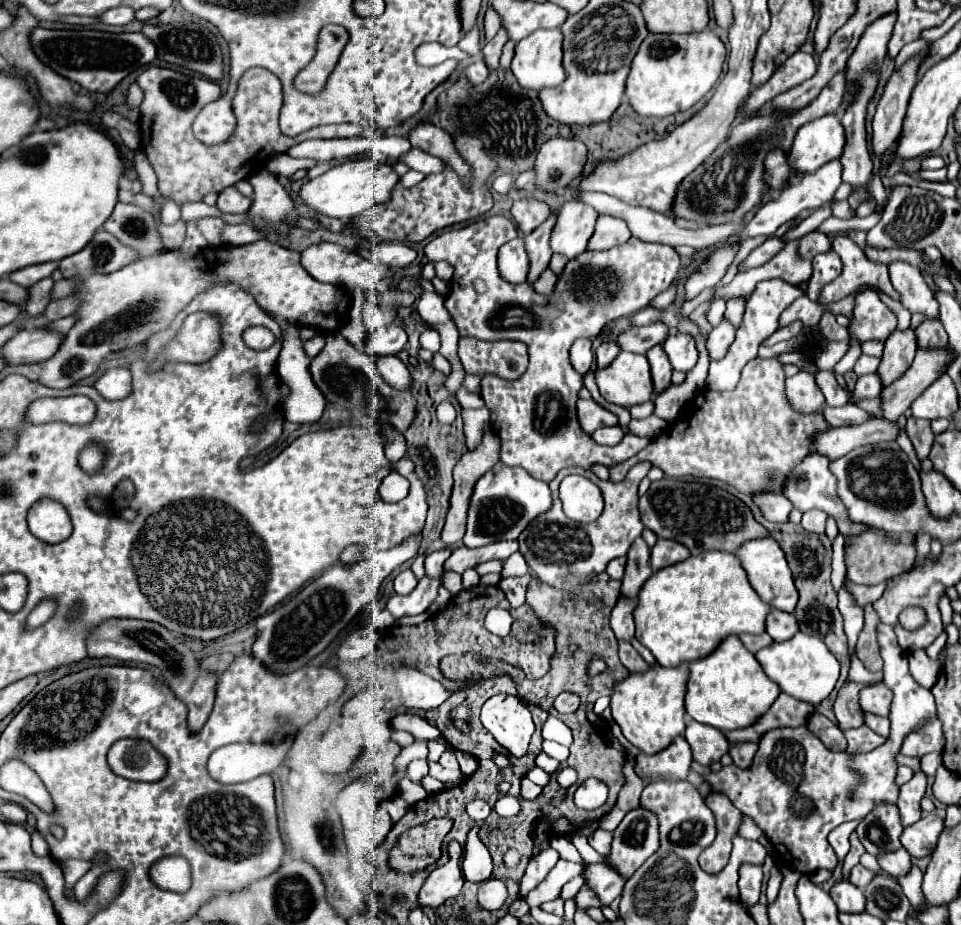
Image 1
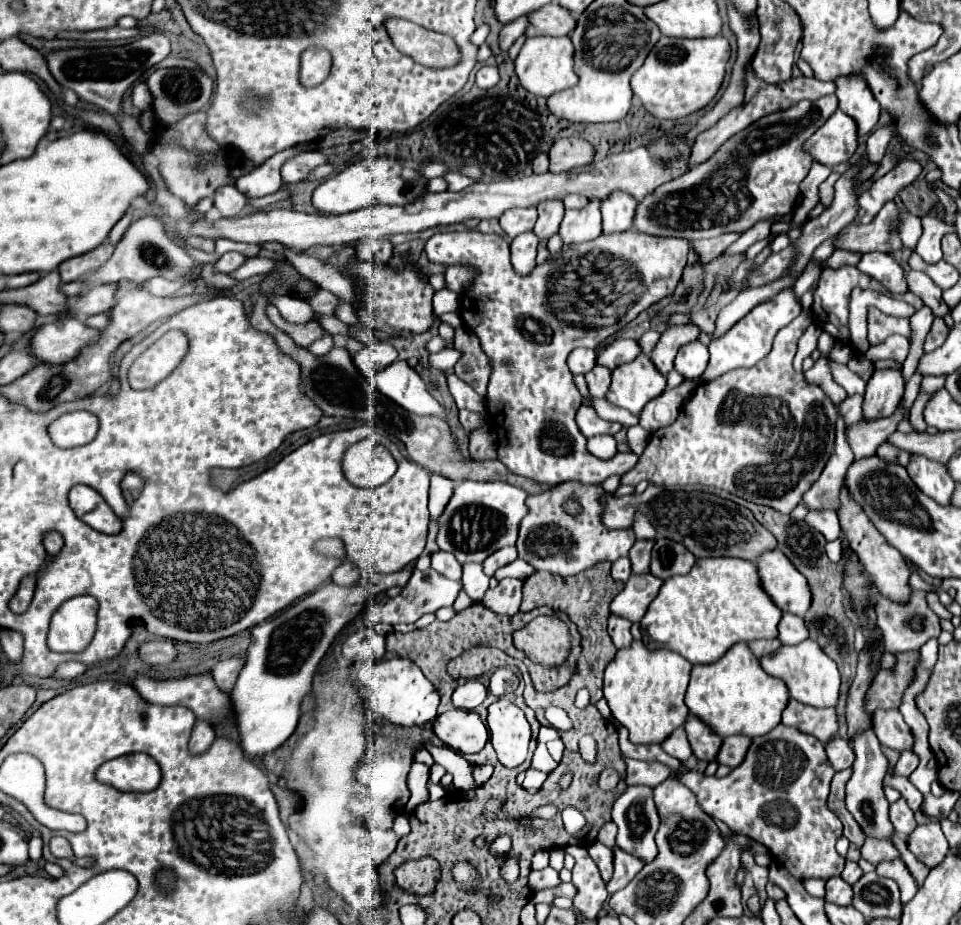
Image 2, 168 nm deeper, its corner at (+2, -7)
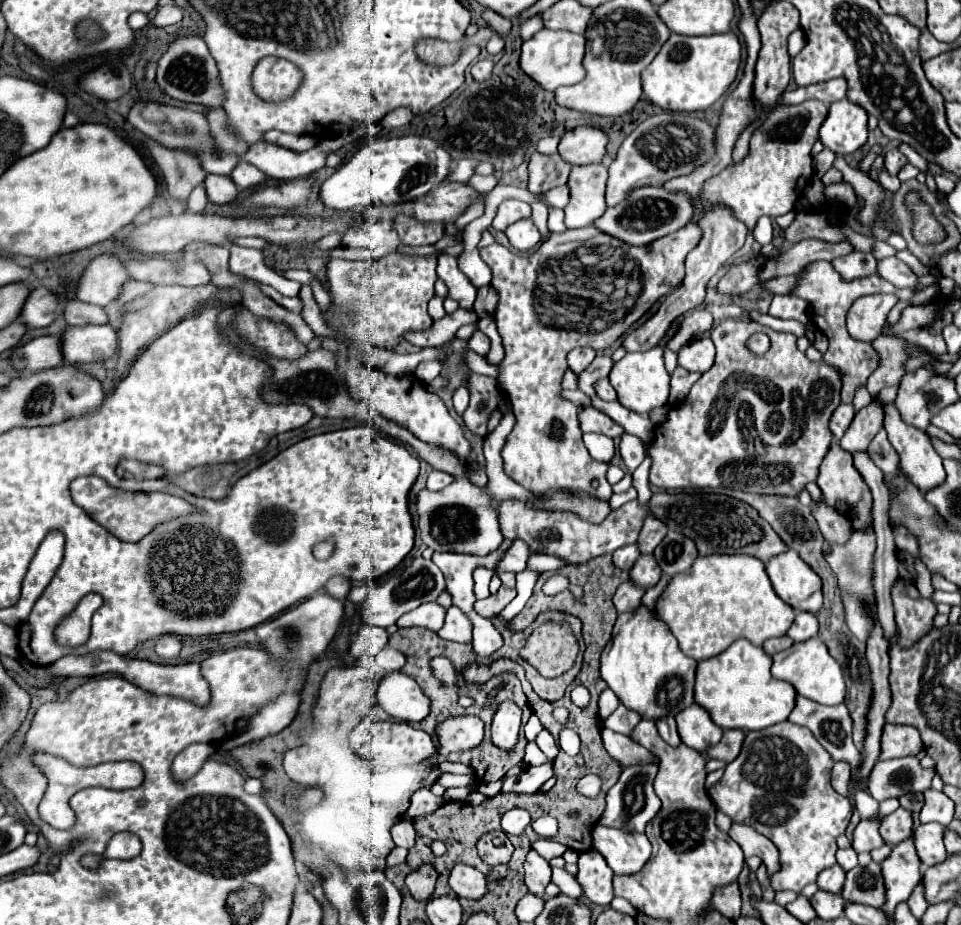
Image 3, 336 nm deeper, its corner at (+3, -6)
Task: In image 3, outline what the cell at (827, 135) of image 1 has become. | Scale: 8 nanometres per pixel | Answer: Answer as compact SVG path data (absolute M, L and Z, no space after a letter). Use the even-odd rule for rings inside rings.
M848 99L830 105L828 117L820 127L820 141L836 155L848 155L860 149L868 139L868 115Z

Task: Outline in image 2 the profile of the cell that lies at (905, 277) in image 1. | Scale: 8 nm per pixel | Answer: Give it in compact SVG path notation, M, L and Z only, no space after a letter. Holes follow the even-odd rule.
M867 252L867 254L861 256L861 260L857 262L855 268L861 270L863 274L875 278L877 282L881 282L893 294L907 292L907 282L903 278L905 270L889 254Z

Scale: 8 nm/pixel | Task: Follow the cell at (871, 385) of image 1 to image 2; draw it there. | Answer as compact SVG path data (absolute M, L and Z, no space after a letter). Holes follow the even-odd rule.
M849 396L841 406L837 406L839 414L845 420L845 426L857 424L861 420L861 404L863 404L861 396Z

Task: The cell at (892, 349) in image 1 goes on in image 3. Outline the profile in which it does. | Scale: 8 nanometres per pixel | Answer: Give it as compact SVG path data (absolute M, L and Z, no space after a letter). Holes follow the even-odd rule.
M874 397L870 405L866 405L856 413L856 419L840 439L840 445L850 453L868 449L868 443L882 427L884 427L884 403L878 397Z

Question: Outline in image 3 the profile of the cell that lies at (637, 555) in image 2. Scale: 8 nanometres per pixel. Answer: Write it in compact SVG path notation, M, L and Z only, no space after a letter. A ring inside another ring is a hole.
M648 515L644 521L644 527L640 531L640 537L638 537L640 553L650 555L654 551L654 547L658 547L658 543L666 537L666 533L668 533L668 527L664 527L664 523L660 523L652 515Z

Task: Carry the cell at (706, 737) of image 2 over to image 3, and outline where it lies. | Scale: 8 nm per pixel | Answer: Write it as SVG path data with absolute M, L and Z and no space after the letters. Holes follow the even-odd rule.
M692 705L676 715L678 731L682 737L682 743L696 751L706 751L708 747L716 745L722 737L722 729L712 721L708 711L704 711L700 705Z

